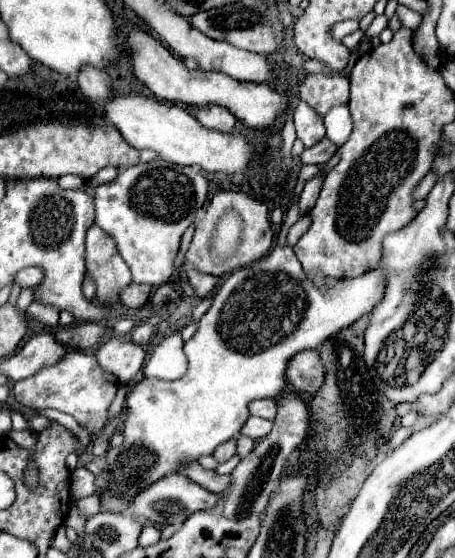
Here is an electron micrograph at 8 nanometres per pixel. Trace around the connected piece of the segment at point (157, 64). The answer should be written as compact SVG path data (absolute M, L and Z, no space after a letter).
M134 28L128 34L130 52L132 52L132 66L138 80L142 80L156 98L166 100L180 100L184 104L198 104L204 106L206 102L220 102L222 106L228 106L232 114L242 120L242 124L250 128L270 128L286 110L288 96L272 90L268 84L256 84L256 82L240 82L232 80L222 72L206 72L206 70L188 70L182 60L174 58L168 48L164 48L158 40L148 36L146 32Z

